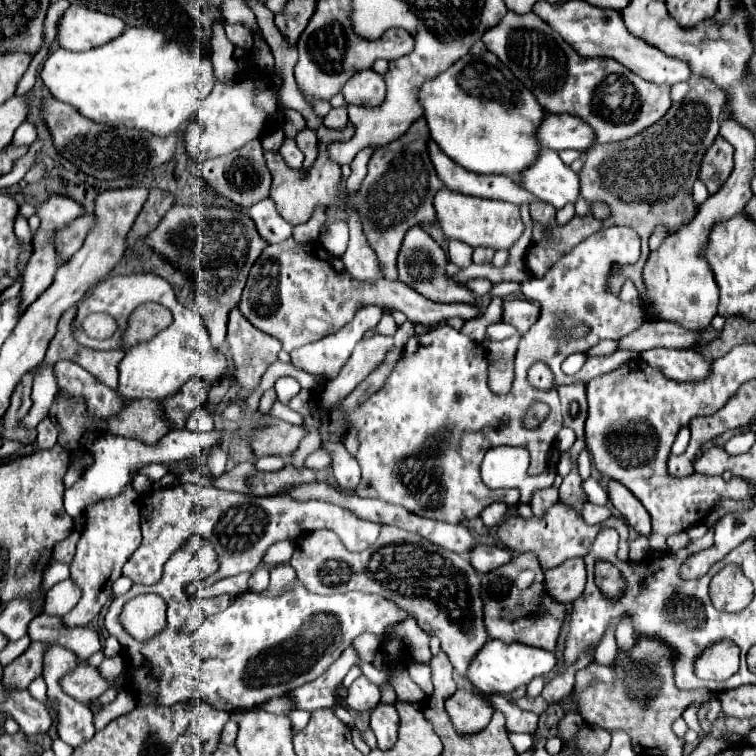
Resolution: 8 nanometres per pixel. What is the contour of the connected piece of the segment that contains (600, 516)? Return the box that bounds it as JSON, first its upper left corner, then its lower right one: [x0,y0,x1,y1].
[582,502,612,524]

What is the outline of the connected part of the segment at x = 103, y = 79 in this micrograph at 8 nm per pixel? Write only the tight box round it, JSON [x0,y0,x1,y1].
[40,28,214,136]

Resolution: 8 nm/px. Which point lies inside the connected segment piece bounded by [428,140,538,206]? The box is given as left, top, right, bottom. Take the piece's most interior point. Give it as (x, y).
(496, 187)

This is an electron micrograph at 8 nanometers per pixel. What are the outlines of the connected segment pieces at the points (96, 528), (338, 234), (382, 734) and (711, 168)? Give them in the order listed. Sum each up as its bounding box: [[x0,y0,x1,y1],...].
[[64,486,140,626],[320,222,348,256],[370,702,398,750],[700,136,734,194]]

